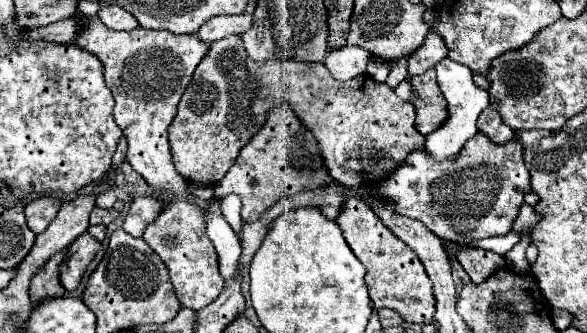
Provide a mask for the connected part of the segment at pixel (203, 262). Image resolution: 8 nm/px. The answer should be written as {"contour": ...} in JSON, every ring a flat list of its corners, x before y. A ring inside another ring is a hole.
{"contour":[[88,17,84,31,74,43,94,53,106,67,104,79,116,99,114,117,128,139,128,163,150,187,168,195,162,197,166,205,148,225,142,239,168,267,180,305,198,311,222,293,224,281,218,273,216,249,212,249,206,235,206,213,194,203,186,179,174,169,168,145,168,125,176,115,176,105,188,87,196,65,208,53,208,45,200,41,198,35,174,35,168,31,148,31,144,27,112,31,98,17]]}

